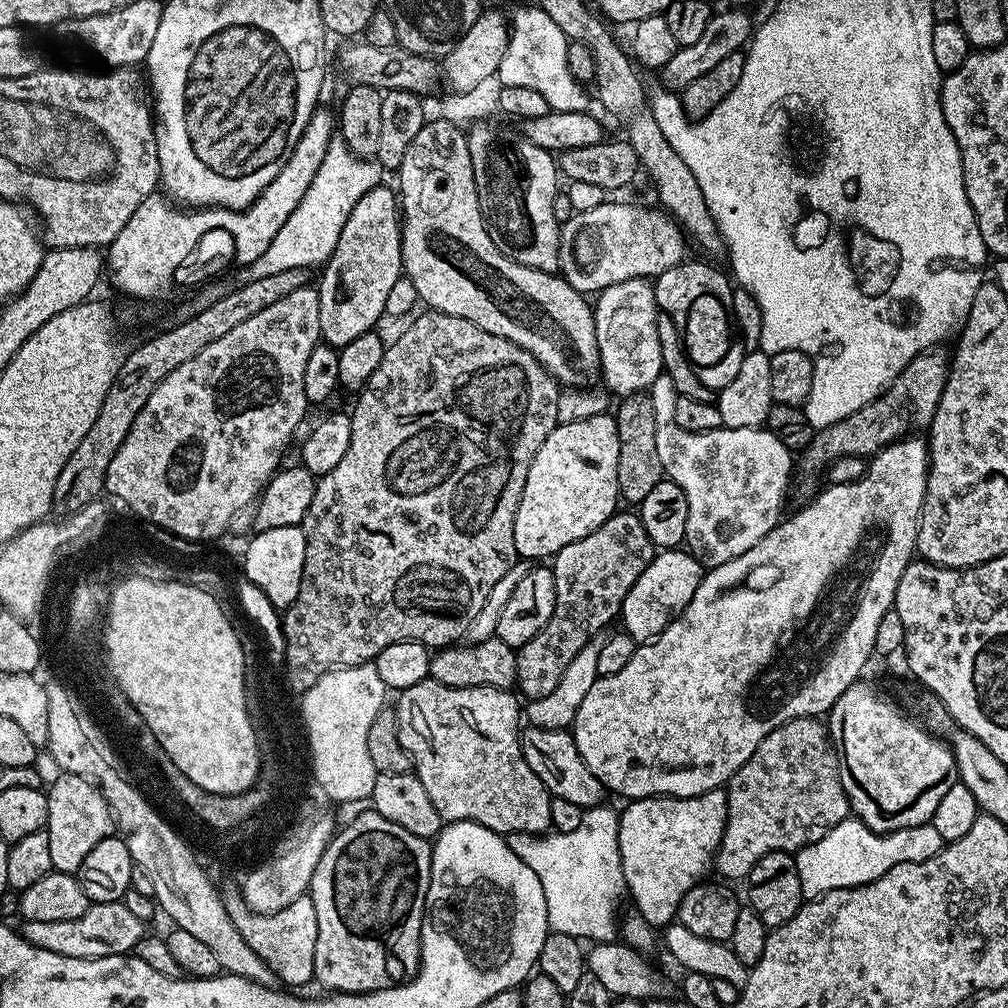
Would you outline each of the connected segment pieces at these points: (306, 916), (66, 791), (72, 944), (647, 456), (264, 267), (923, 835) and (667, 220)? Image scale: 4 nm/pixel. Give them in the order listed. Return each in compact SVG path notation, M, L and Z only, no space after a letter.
M230 894L224 896L224 905L238 926L238 934L250 945L250 950L270 966L277 981L284 984L312 984L314 980L314 946L318 942L318 914L314 910L311 895L300 896L286 910L274 914L251 912L244 904L243 896Z
M65 772L46 788L48 794L48 822L46 831L50 838L50 862L57 872L79 873L82 862L102 838L113 835L112 811L100 790L86 778Z
M123 902L115 904L89 903L86 914L82 918L74 918L70 922L34 922L24 920L18 931L26 942L36 948L50 950L50 954L62 954L66 958L82 958L93 960L103 956L115 958L131 953L136 943L146 935L145 921L134 918L130 910L126 910Z
M635 392L633 396L625 396L614 408L616 425L618 426L618 490L620 500L628 506L639 506L658 486L658 482L665 479L664 467L658 459L657 427L654 420L654 407L651 398L643 392Z
M333 139L326 158L322 158L322 166L318 166L318 174L314 174L314 182L310 182L310 190L306 190L306 198L302 198L302 202L298 202L298 210L286 218L286 226L274 234L270 250L247 265L247 279L267 278L270 274L295 268L312 270L315 264L327 264L342 234L342 226L346 226L346 218L350 218L350 210L354 210L362 194L381 183L380 175L382 169L375 160L365 160L363 156L350 151L342 139Z
M843 820L821 840L795 853L798 878L802 878L802 894L805 898L815 898L830 890L868 884L902 862L922 862L938 854L945 843L942 834L938 834L930 822L893 832L875 832L861 820Z
M605 200L590 210L575 211L560 228L558 270L564 280L579 292L598 294L606 286L635 276L655 278L685 263L684 229L667 212L653 208Z

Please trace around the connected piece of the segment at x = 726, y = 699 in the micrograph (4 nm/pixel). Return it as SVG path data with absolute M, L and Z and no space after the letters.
M916 434L896 440L867 461L861 480L828 484L825 492L818 493L805 508L798 509L792 517L789 515L781 519L776 528L770 530L762 542L758 542L758 546L746 550L746 554L738 554L738 558L722 566L707 569L701 575L698 590L694 590L694 598L690 598L686 610L682 610L682 614L672 620L655 640L641 643L634 658L630 658L630 662L626 662L618 674L596 679L594 686L590 686L586 693L582 706L578 706L578 714L570 731L590 774L600 779L609 793L628 796L624 798L629 801L647 796L697 796L727 785L733 774L748 761L750 754L758 750L762 738L766 738L766 734L778 726L799 716L820 718L831 712L834 702L842 698L842 694L854 681L861 679L863 672L860 671L867 666L868 659L874 656L872 647L878 622L882 614L893 611L902 570L906 570L906 566L912 563L916 552L916 530L920 526L920 507L924 505L927 481L927 443Z

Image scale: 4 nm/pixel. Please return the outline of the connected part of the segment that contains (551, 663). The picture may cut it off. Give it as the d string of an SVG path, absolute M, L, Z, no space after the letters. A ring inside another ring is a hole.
M632 510L624 511L628 512L613 512L598 530L586 534L586 538L578 538L578 542L570 542L570 546L562 546L562 550L551 557L556 601L550 622L546 622L530 642L516 649L516 688L521 697L546 698L546 694L558 686L558 678L562 678L566 666L574 662L578 650L597 639L605 631L603 628L619 617L630 586L634 586L638 574L650 566L658 549L650 534L646 534L639 515Z

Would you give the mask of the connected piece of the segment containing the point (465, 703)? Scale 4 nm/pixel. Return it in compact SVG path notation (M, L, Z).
M429 678L418 682L418 686L403 689L399 696L400 701L394 704L398 738L402 738L402 746L412 759L414 775L426 786L426 794L430 794L430 802L434 802L441 821L469 820L501 834L525 832L531 836L552 828L552 796L530 770L520 749L522 704L515 691L491 686L455 688Z

